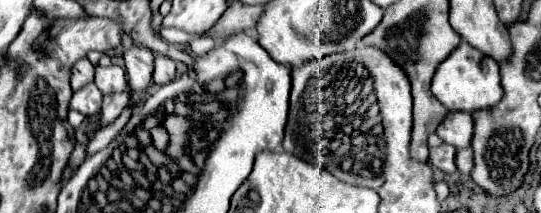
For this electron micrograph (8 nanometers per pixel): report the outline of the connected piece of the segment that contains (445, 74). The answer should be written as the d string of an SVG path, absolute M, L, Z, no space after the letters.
M460 42L454 52L442 64L438 66L438 72L432 80L432 92L438 96L438 100L444 104L446 110L464 110L474 112L480 108L492 108L502 98L502 86L500 86L500 68L494 58L482 54L478 48L470 46L468 42Z

